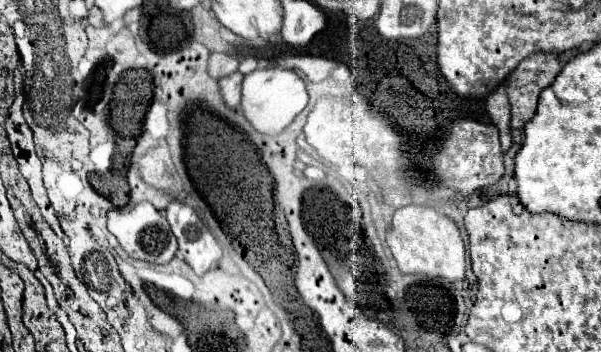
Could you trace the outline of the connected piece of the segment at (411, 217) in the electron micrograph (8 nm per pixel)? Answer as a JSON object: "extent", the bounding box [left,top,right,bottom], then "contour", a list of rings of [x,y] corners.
{"extent":[386,206,466,282],"contour":[[[402,206],[394,212],[392,226],[386,234],[390,252],[404,274],[432,274],[446,278],[450,282],[464,280],[466,260],[464,260],[464,242],[456,222],[434,208],[428,206]]]}

